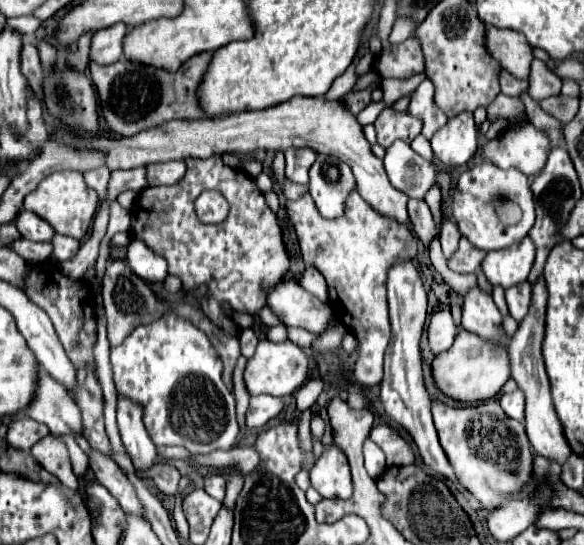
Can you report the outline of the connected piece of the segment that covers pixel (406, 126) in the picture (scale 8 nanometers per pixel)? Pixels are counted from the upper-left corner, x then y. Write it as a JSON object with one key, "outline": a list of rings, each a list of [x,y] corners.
{"outline":[[[385,108],[377,116],[373,126],[377,130],[377,142],[383,148],[391,146],[399,138],[403,138],[405,142],[411,142],[421,132],[421,122],[417,118],[411,118],[405,112],[395,112],[391,108]]]}

